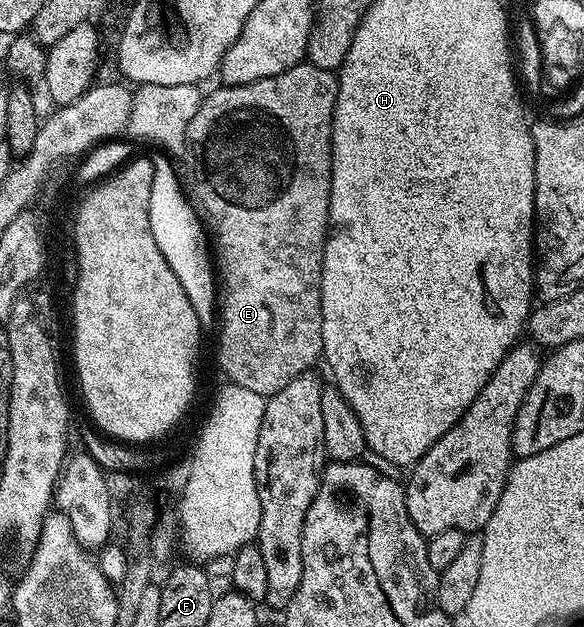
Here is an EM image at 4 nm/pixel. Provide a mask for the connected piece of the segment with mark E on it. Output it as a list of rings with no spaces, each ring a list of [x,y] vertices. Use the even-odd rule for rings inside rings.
[[[304,62],[304,63],[301,63],[301,64],[298,64],[298,65],[297,65],[297,66],[293,66],[293,67],[292,67],[292,68],[290,68],[290,69],[289,69],[289,70],[285,70],[285,71],[284,71],[284,72],[282,72],[282,73],[281,73],[281,74],[273,74],[273,78],[261,78],[261,79],[260,79],[260,80],[258,80],[258,81],[257,81],[257,82],[249,82],[249,83],[248,83],[248,84],[229,84],[229,85],[226,85],[226,86],[219,86],[219,89],[217,89],[217,90],[216,90],[216,92],[211,92],[211,93],[210,93],[210,92],[209,92],[209,91],[208,91],[208,92],[207,92],[207,93],[206,93],[206,95],[204,95],[204,98],[203,98],[203,101],[202,101],[202,102],[201,102],[201,106],[200,106],[200,107],[199,107],[199,109],[198,109],[198,110],[197,110],[197,114],[193,114],[193,122],[189,122],[189,130],[188,130],[188,131],[187,131],[187,146],[186,146],[186,149],[185,149],[185,155],[184,155],[184,156],[183,156],[183,157],[182,157],[182,159],[183,159],[183,158],[184,158],[184,160],[183,160],[183,170],[182,170],[182,166],[181,166],[181,183],[182,183],[182,191],[183,191],[183,193],[184,193],[184,195],[185,195],[185,196],[186,196],[186,198],[187,198],[187,200],[188,200],[188,202],[189,202],[189,203],[190,203],[190,204],[191,204],[191,206],[192,206],[192,210],[193,210],[193,211],[195,211],[195,212],[196,212],[196,214],[197,214],[197,215],[198,215],[198,216],[199,216],[199,220],[200,220],[200,222],[201,222],[201,223],[202,223],[202,224],[203,224],[203,227],[204,227],[204,229],[205,229],[205,231],[206,231],[206,235],[207,235],[207,236],[208,236],[208,237],[209,237],[209,244],[210,244],[210,247],[211,247],[211,248],[212,248],[212,249],[213,249],[213,256],[214,256],[214,260],[213,260],[213,264],[214,264],[214,267],[215,267],[215,268],[216,268],[216,269],[217,269],[217,296],[218,296],[218,300],[217,300],[217,329],[218,329],[218,328],[219,328],[219,364],[220,364],[220,366],[221,366],[221,367],[223,367],[223,372],[224,372],[224,374],[225,374],[225,375],[227,375],[227,377],[226,377],[226,379],[227,379],[227,380],[228,380],[228,381],[230,381],[230,383],[232,383],[232,384],[236,384],[236,385],[237,385],[237,386],[245,386],[245,390],[253,390],[253,391],[254,391],[254,392],[256,392],[256,393],[257,393],[257,394],[261,394],[261,395],[262,395],[262,396],[264,396],[264,398],[266,398],[266,397],[269,397],[269,396],[272,396],[272,395],[273,395],[273,394],[277,394],[277,390],[281,390],[281,389],[282,389],[282,388],[284,388],[284,387],[285,387],[285,386],[289,386],[289,382],[293,382],[293,378],[297,378],[297,377],[298,377],[298,376],[299,376],[299,375],[300,375],[300,374],[302,374],[302,373],[303,373],[303,372],[309,372],[309,371],[312,371],[312,369],[314,369],[314,368],[315,368],[315,367],[316,367],[316,366],[315,366],[315,365],[314,365],[314,364],[315,364],[315,363],[317,363],[317,362],[318,362],[318,363],[320,363],[320,360],[321,360],[321,357],[322,357],[322,355],[323,355],[323,319],[322,319],[322,318],[321,318],[321,278],[322,278],[322,277],[323,277],[323,251],[324,251],[324,250],[325,250],[325,246],[326,246],[326,245],[327,245],[327,233],[328,233],[328,231],[329,231],[329,225],[330,225],[330,222],[331,222],[331,127],[332,127],[332,126],[333,126],[333,114],[334,114],[334,113],[335,113],[335,99],[336,99],[336,98],[337,98],[337,86],[338,86],[338,85],[339,85],[339,82],[338,82],[338,79],[337,79],[337,76],[336,76],[336,73],[335,73],[335,72],[330,72],[330,71],[329,71],[329,70],[321,70],[321,66],[313,66],[313,65],[312,65],[312,64],[308,64],[308,63],[306,63],[306,62]]]

